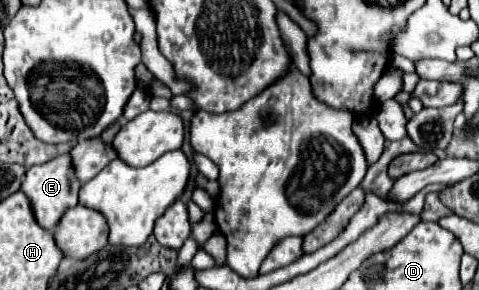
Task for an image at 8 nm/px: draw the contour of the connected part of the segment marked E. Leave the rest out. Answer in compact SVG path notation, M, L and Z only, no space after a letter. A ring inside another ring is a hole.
M59 155L59 157L51 159L49 163L41 163L41 165L29 167L27 169L27 177L23 181L23 187L21 187L21 191L29 197L29 201L33 205L37 223L41 227L45 227L45 229L55 229L57 221L61 219L61 215L67 209L71 209L71 207L75 207L79 203L77 201L79 189L81 189L81 181L75 175L71 155Z

